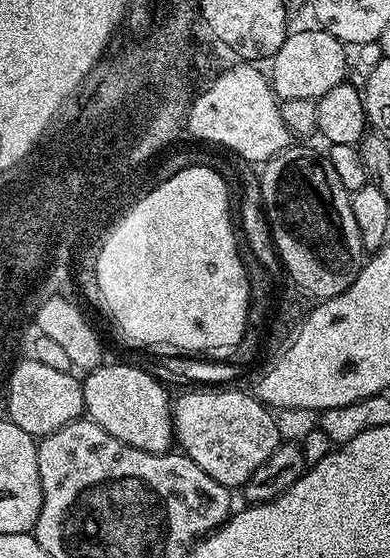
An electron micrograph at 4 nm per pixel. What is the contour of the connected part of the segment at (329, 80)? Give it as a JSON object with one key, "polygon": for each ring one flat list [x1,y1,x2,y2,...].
{"polygon":[[312,27,313,29,301,29,298,33,290,32,285,41,279,47,279,51,273,54,273,77,271,73,271,88,281,101,291,99,316,99,321,97,331,87,342,84,345,77,345,51,346,46,335,35,329,34,325,29]]}

